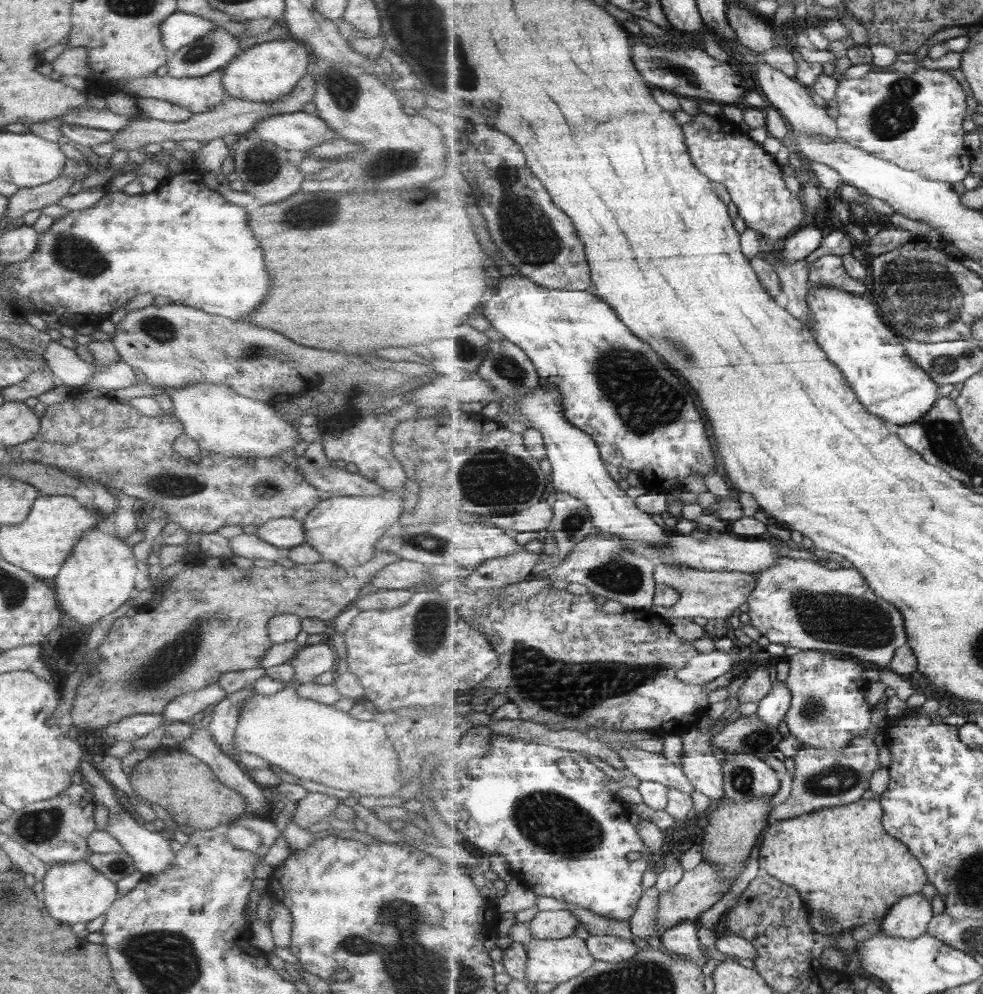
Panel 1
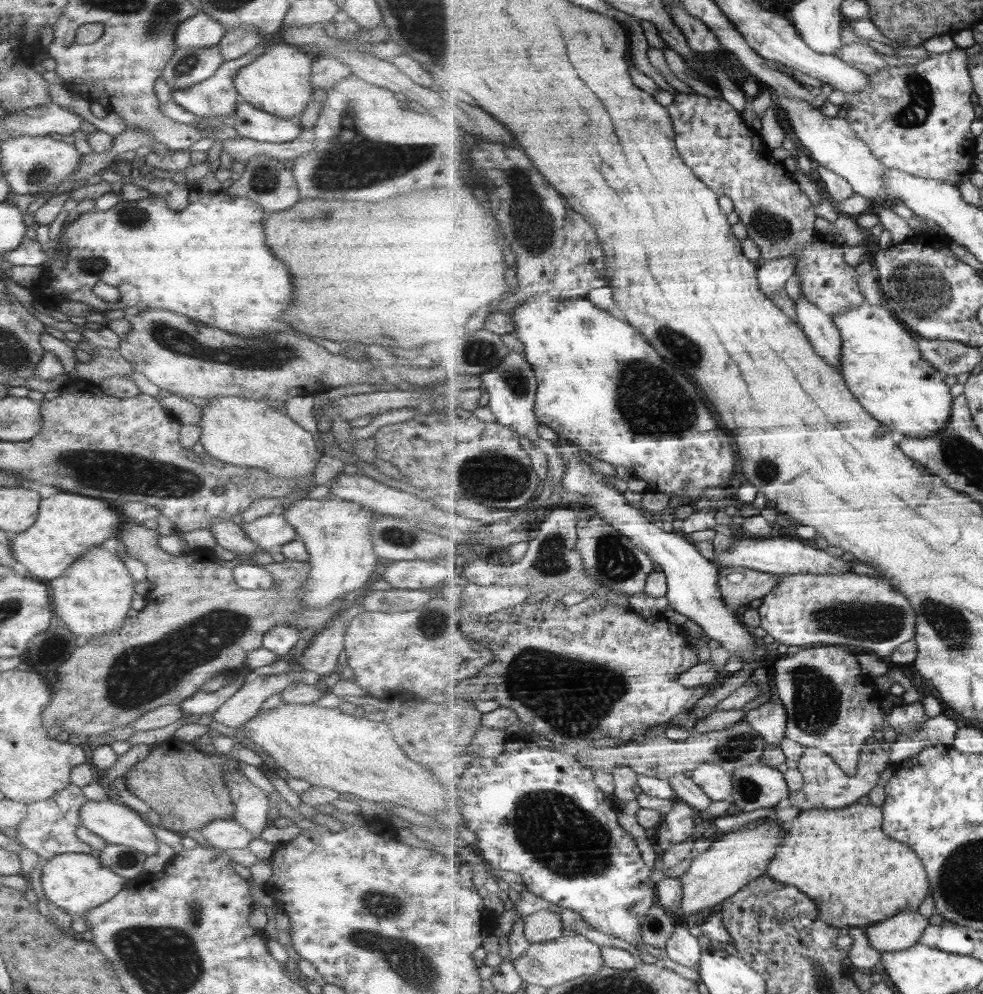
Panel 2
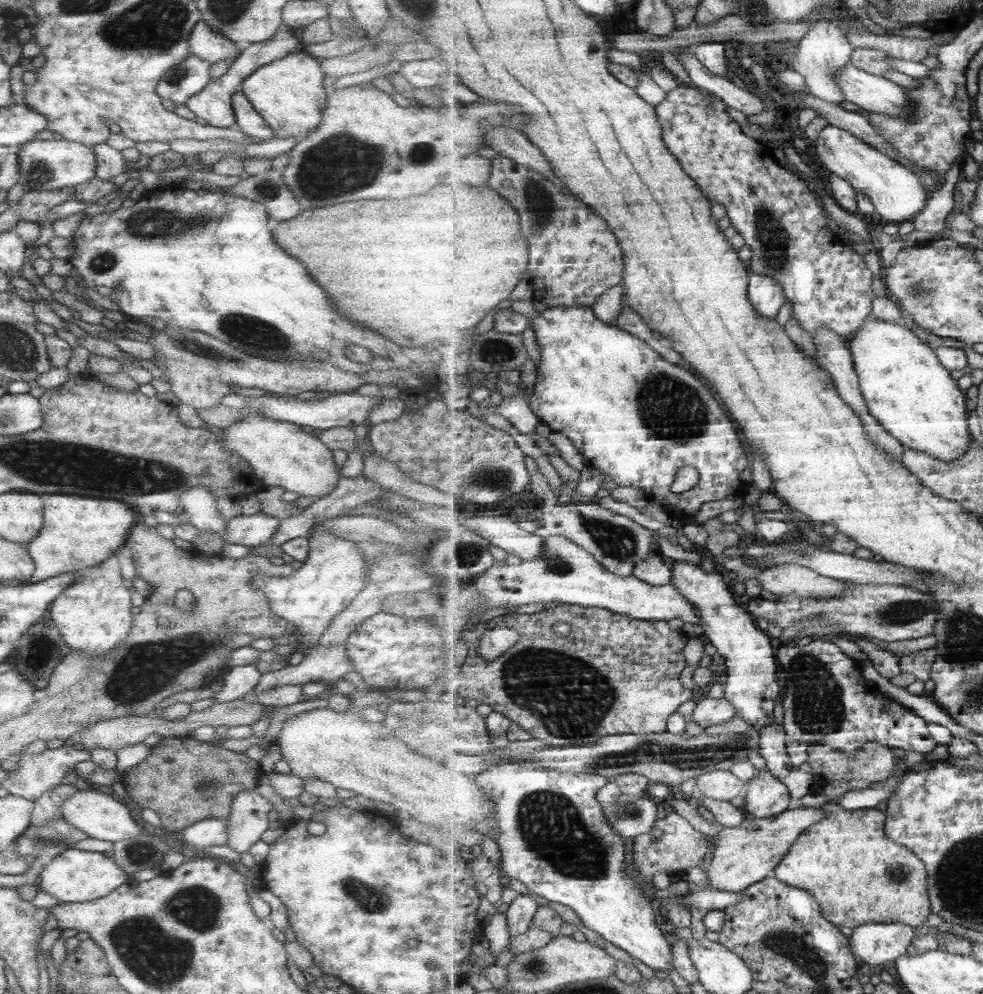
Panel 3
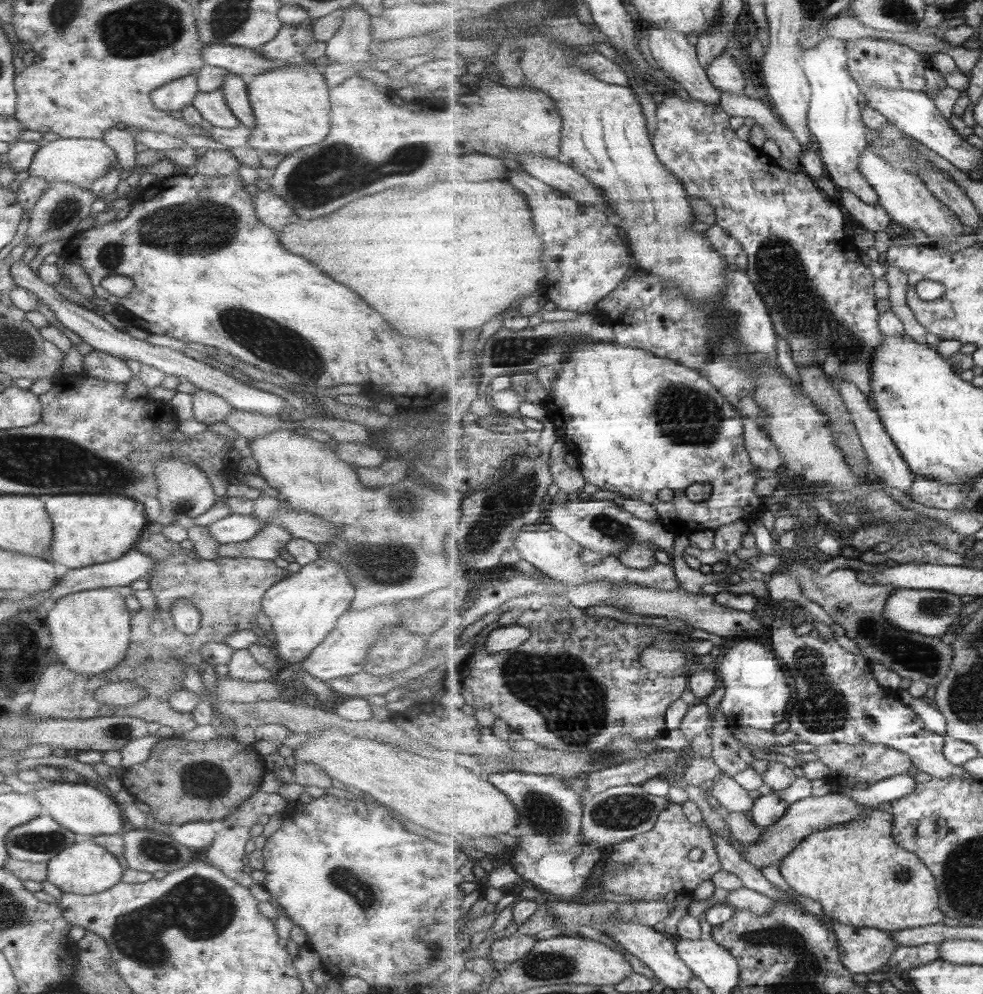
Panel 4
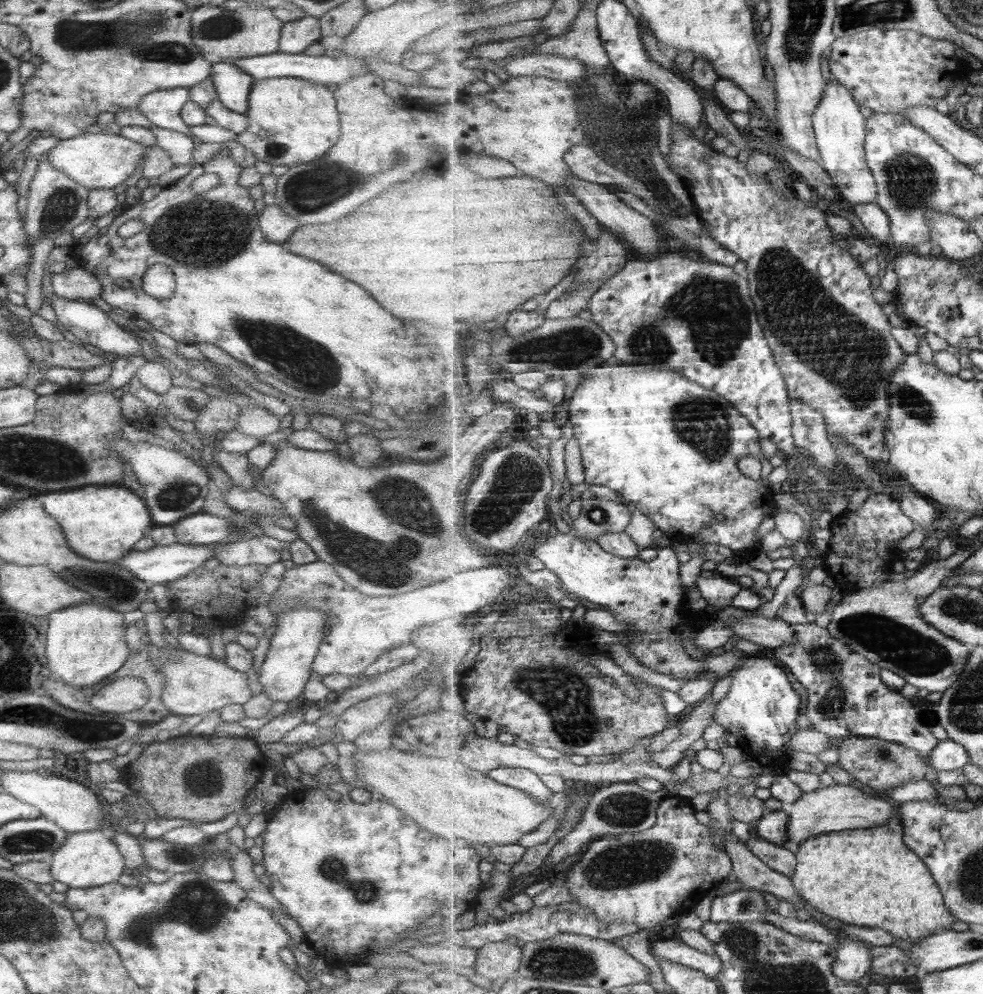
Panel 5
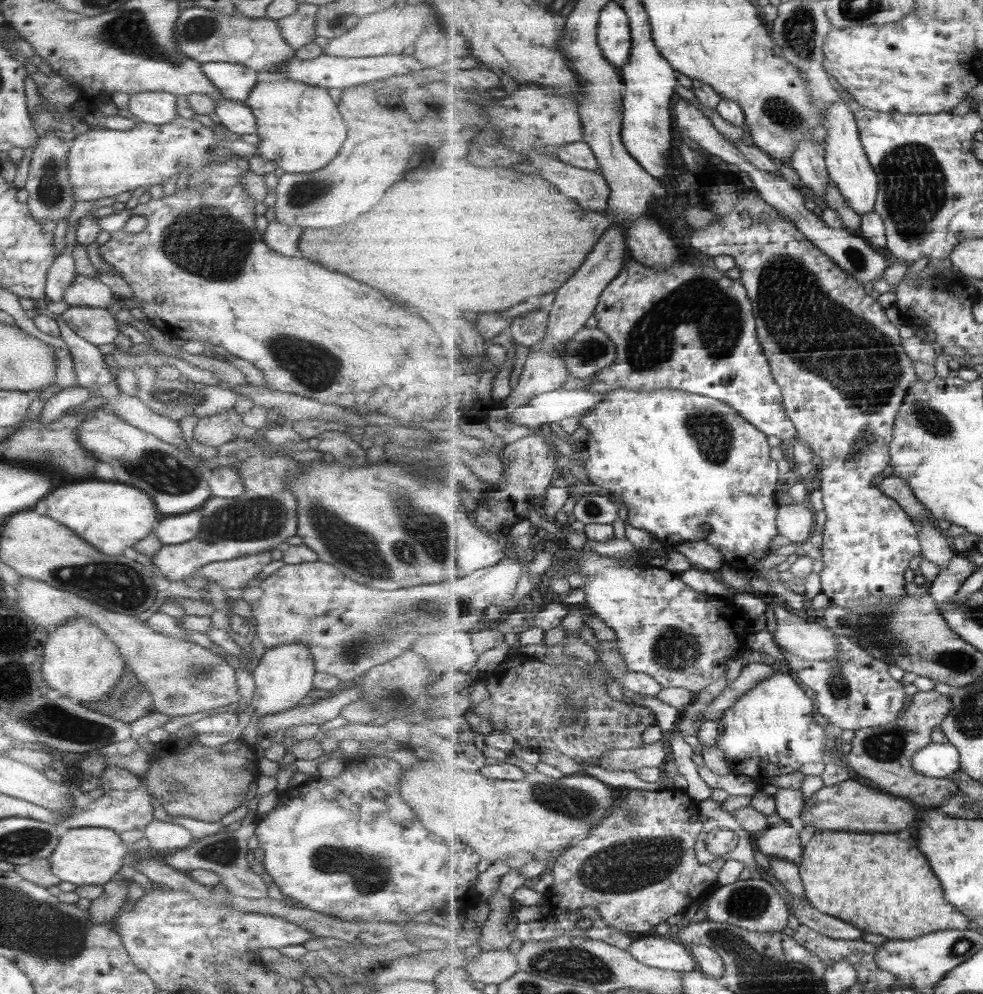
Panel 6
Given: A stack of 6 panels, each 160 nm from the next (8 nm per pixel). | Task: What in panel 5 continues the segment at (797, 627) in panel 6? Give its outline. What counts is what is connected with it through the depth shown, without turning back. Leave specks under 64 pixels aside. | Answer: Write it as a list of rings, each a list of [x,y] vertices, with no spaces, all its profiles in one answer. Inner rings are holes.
[[[751,614],[745,620],[729,622],[732,634],[749,640],[761,648],[781,648],[796,642],[795,629],[786,620],[767,618],[762,614]]]

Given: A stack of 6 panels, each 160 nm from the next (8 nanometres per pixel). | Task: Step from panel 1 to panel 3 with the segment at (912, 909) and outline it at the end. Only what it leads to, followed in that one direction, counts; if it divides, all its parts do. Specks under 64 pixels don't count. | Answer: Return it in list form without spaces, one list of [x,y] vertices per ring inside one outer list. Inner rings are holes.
[[[869,924],[857,927],[850,936],[852,950],[860,961],[861,967],[881,966],[885,962],[894,962],[908,954],[908,948],[915,940],[915,926],[907,924]]]

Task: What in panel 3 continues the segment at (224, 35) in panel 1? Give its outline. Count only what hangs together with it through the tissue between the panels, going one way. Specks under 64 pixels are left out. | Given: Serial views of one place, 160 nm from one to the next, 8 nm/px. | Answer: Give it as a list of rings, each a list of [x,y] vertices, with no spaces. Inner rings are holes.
[[[190,54],[163,73],[154,91],[163,100],[169,100],[174,105],[184,105],[190,96],[197,94],[210,82],[209,67],[208,62]]]

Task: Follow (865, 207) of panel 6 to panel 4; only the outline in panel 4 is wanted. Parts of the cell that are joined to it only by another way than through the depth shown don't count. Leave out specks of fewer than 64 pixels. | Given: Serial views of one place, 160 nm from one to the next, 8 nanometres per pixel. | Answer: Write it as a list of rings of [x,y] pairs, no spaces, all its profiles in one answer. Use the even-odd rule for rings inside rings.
[[[819,37],[818,45],[808,49],[799,64],[805,69],[812,84],[812,102],[808,110],[808,125],[818,142],[829,178],[840,191],[848,190],[868,204],[879,205],[876,188],[860,171],[864,150],[871,146],[867,127],[861,116],[864,93],[848,69],[848,49],[845,40],[837,37]]]

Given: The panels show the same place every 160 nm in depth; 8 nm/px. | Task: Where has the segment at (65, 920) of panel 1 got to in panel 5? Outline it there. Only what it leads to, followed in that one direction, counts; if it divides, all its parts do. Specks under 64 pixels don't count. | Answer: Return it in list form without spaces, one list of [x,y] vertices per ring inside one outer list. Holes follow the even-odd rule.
[[[91,830],[91,832],[77,832],[77,834],[68,834],[63,840],[63,844],[59,845],[57,850],[53,851],[50,858],[49,868],[50,875],[55,880],[57,888],[89,888],[103,886],[104,884],[117,881],[121,872],[123,872],[123,857],[117,850],[113,842],[106,838],[103,832],[99,830]]]

